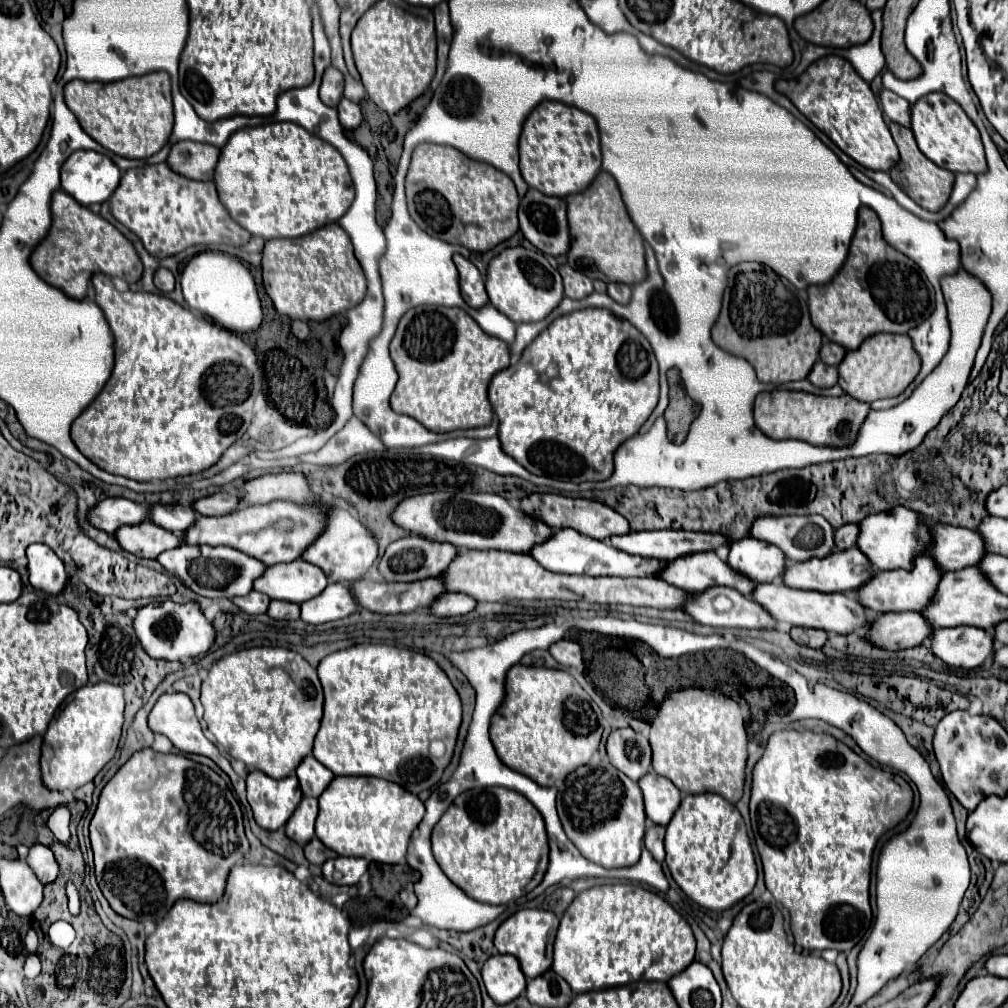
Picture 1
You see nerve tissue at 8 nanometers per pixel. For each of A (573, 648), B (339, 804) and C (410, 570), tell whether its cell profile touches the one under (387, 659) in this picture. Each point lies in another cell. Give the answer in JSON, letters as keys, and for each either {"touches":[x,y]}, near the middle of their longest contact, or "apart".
{"A":"apart","B":{"touches":[380,778]},"C":"apart"}

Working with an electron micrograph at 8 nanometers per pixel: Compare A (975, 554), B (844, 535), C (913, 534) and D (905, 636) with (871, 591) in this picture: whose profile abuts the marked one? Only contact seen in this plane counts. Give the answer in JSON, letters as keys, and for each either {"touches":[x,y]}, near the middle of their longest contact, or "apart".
{"A":{"touches":[936,560]},"B":"apart","C":{"touches":[904,568]},"D":{"touches":[897,612]}}

